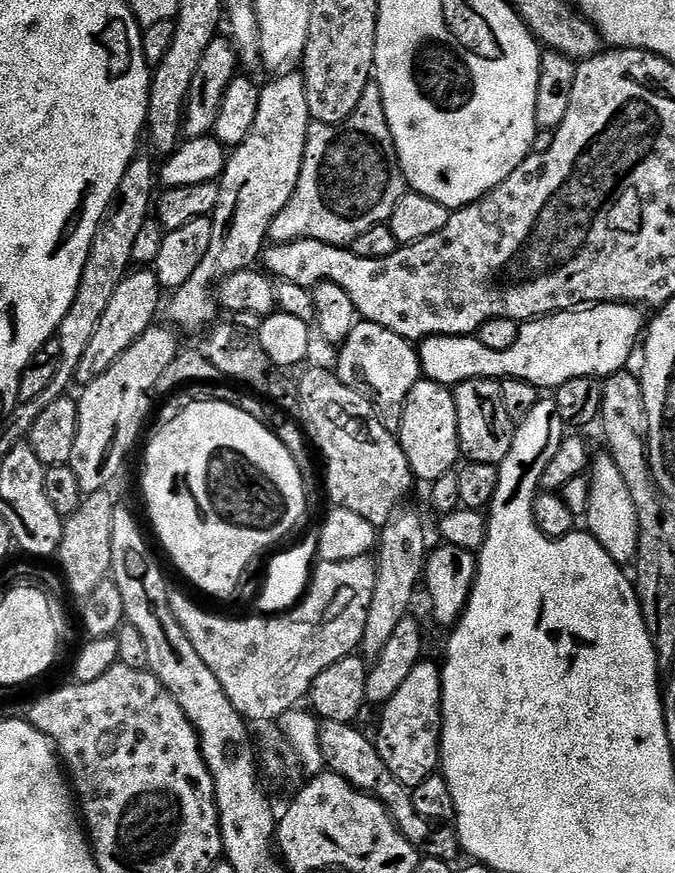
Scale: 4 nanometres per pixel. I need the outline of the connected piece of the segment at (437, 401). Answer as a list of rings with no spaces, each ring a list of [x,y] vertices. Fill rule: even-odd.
[[[421,378],[414,390],[410,390],[400,414],[398,439],[406,454],[406,462],[410,462],[413,477],[417,481],[431,482],[442,478],[442,474],[453,471],[457,467],[456,460],[461,459],[458,410],[453,389]]]

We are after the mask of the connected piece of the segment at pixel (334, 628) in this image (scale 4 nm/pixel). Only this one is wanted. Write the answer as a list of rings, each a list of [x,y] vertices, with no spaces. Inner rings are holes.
[[[366,555],[342,562],[317,563],[304,595],[287,614],[255,614],[249,620],[227,620],[203,612],[176,590],[169,591],[168,601],[174,618],[186,630],[186,638],[198,650],[198,658],[210,666],[234,710],[248,722],[276,722],[307,697],[312,680],[326,666],[360,648],[375,585],[376,560]]]

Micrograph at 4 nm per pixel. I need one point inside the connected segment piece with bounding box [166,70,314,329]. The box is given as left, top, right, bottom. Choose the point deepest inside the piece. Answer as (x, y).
(260, 175)

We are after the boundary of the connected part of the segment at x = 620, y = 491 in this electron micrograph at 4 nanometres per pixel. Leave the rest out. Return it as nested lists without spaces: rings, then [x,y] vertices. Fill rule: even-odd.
[[[607,454],[593,459],[590,464],[590,502],[586,517],[587,531],[600,543],[602,550],[610,554],[616,563],[628,566],[636,559],[640,531],[638,530],[638,514],[634,510],[634,498],[630,498],[630,490],[626,482],[614,466],[614,458]]]

